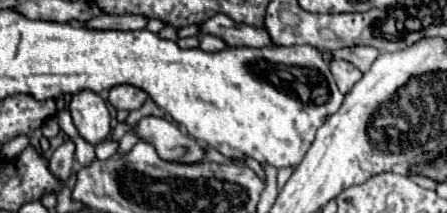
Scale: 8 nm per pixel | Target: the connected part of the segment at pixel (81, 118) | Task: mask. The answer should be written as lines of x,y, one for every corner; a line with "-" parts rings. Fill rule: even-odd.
80,90
72,96
68,110
74,126
86,142
98,144
110,134
110,112
100,94
92,90

